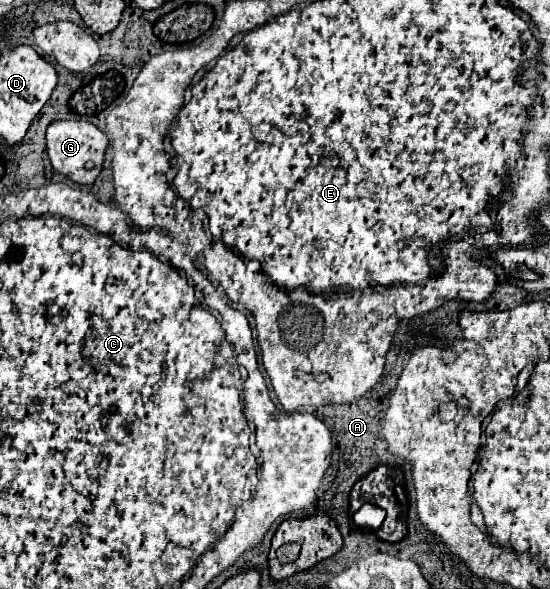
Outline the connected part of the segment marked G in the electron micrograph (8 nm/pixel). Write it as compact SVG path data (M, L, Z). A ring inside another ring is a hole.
M53 121L47 129L47 155L49 155L53 169L69 177L71 181L83 183L83 185L89 185L97 179L101 165L103 165L107 143L109 141L105 133L87 121ZM87 161L93 163L91 169L87 169Z

